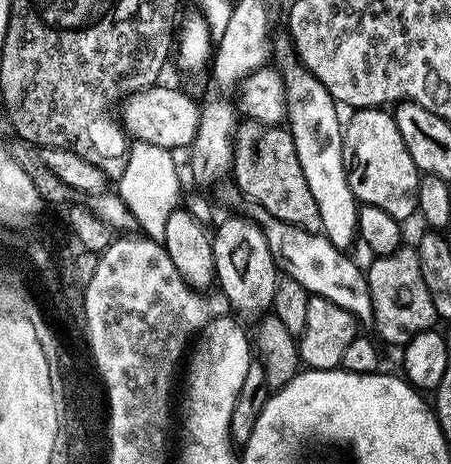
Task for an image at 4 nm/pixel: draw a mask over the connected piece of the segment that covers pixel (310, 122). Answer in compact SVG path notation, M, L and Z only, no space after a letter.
M283 39L274 40L273 51L277 59L279 55L277 70L283 76L283 89L287 98L285 123L295 146L295 159L299 162L301 173L309 185L309 193L313 193L313 201L317 201L317 209L321 213L322 234L326 235L334 247L347 249L350 248L350 243L356 242L357 239L359 207L355 194L347 184L347 171L343 168L340 108L325 89L325 85L321 85L317 77L310 75L307 68L292 54L288 40Z

